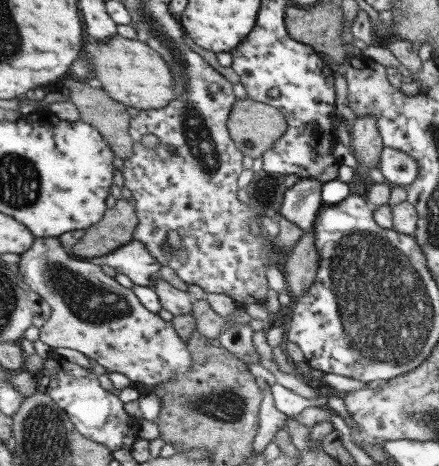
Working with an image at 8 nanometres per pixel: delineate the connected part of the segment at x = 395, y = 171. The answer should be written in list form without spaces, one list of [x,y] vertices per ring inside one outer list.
[[[384,147],[380,155],[378,169],[385,182],[391,186],[407,186],[415,180],[419,165],[405,152]]]

